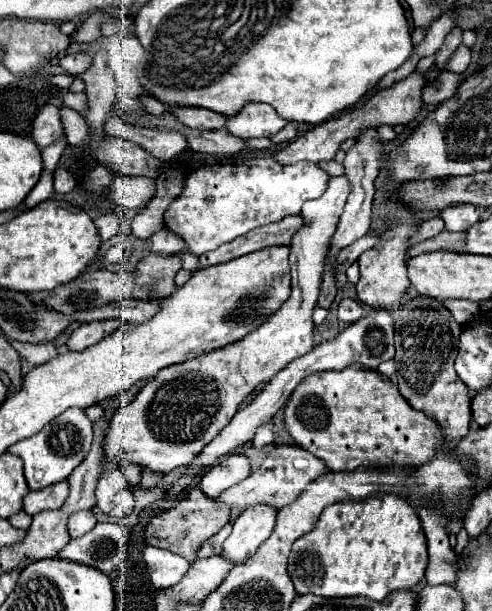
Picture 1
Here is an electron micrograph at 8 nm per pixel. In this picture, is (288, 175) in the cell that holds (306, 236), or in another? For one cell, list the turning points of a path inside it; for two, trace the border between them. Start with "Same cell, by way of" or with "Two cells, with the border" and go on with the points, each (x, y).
Two cells, with the border (299, 215), (302, 206), (308, 200), (318, 199), (320, 198), (320, 196), (322, 196), (322, 194), (326, 193), (328, 180), (331, 177)

